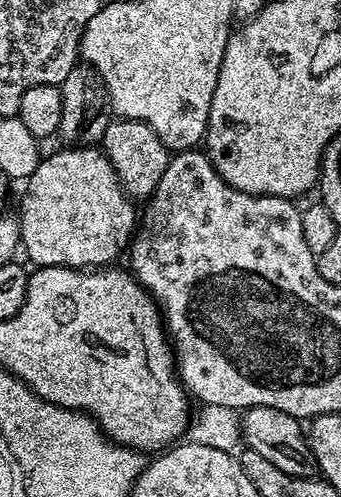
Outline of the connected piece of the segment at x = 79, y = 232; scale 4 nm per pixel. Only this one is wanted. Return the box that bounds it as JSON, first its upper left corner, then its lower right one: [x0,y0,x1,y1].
[17,145,137,269]

